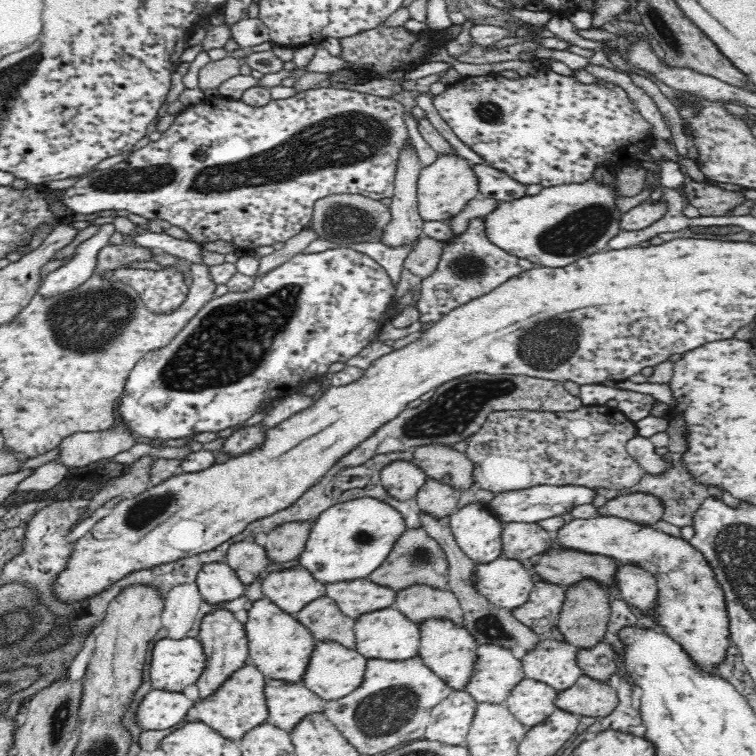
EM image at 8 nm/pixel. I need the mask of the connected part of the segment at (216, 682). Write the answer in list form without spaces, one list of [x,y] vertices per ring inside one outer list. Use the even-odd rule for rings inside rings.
[[[224,608],[216,609],[202,618],[198,640],[202,643],[206,655],[206,668],[197,681],[198,699],[210,698],[236,670],[249,663],[248,639],[244,625],[235,617],[235,614]]]

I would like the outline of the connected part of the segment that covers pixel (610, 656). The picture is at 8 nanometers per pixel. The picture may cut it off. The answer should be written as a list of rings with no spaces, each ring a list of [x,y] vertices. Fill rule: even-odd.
[[[606,640],[598,642],[594,648],[580,648],[577,650],[576,660],[583,674],[606,682],[616,672],[620,657],[613,646]]]

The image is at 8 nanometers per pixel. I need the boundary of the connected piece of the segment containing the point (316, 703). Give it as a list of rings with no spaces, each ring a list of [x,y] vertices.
[[[266,679],[264,695],[268,705],[267,722],[289,733],[306,716],[326,710],[326,701],[308,689],[303,681]]]

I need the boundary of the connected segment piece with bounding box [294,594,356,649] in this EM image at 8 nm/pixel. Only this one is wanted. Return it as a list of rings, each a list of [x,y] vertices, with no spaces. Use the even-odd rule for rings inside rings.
[[[327,594],[307,604],[294,615],[318,642],[337,642],[356,649],[355,620],[346,616]]]

